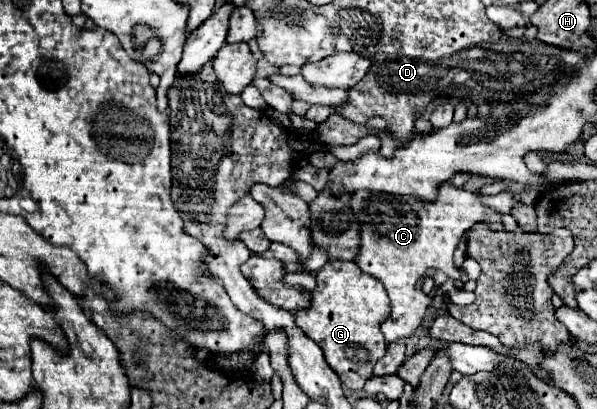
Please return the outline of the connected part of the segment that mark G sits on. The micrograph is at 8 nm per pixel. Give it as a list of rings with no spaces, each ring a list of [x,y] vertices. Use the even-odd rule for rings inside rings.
[[[326,262],[316,272],[316,282],[312,306],[295,314],[296,326],[322,348],[326,362],[346,388],[362,390],[364,382],[372,376],[376,360],[382,358],[386,350],[380,322],[386,320],[390,312],[390,298],[384,286],[370,274],[364,274],[356,262]]]

